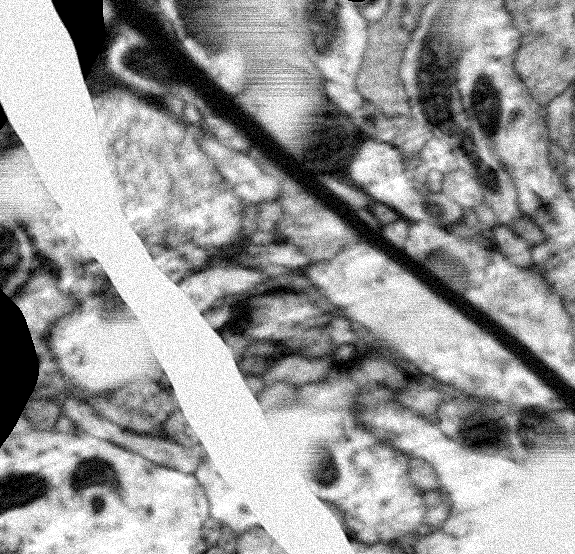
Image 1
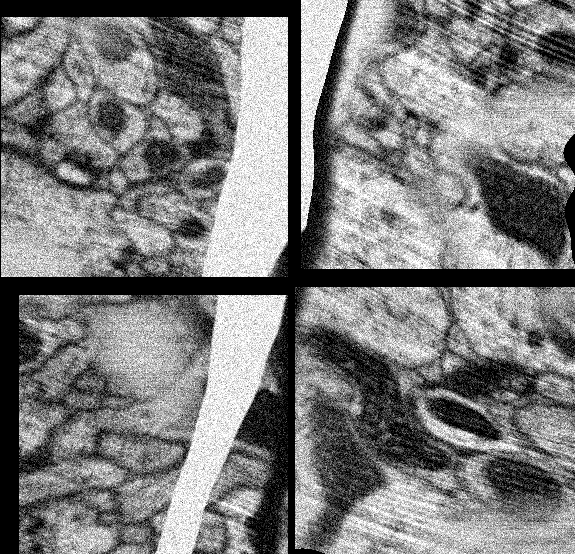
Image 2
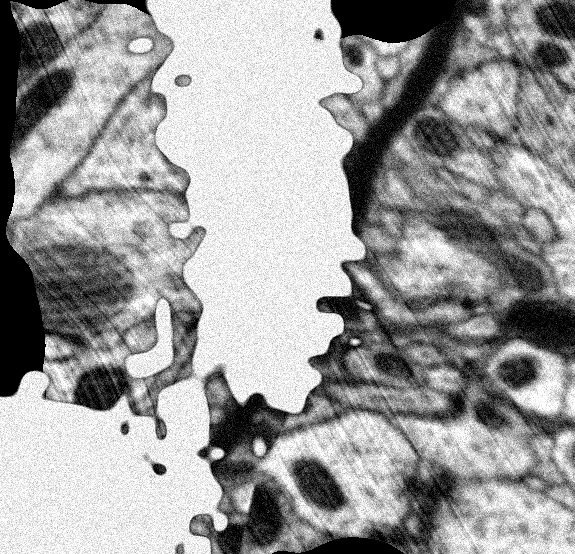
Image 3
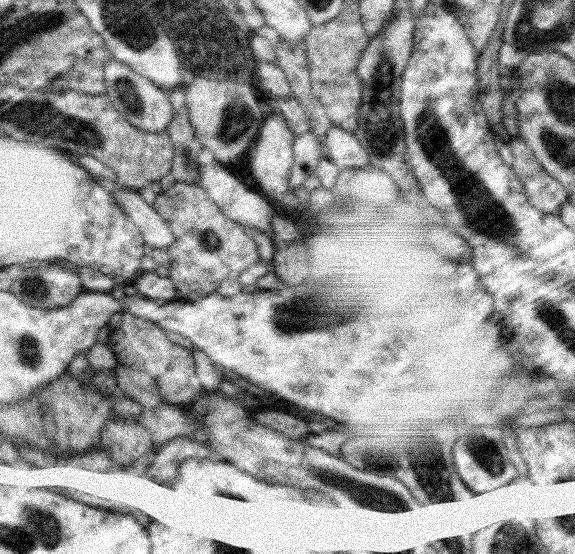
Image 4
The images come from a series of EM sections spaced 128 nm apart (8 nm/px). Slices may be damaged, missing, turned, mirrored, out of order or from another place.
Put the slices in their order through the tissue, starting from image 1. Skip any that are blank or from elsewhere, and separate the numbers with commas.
1, 4, 2, 3

